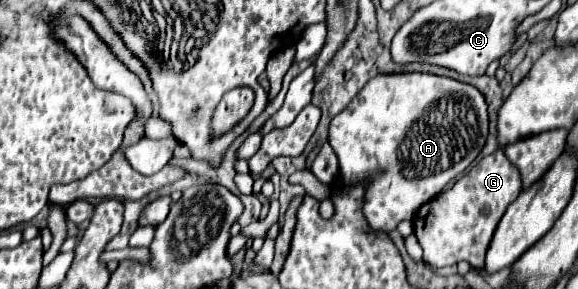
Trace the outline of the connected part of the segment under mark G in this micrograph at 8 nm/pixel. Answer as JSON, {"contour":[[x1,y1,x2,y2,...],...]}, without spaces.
{"contour":[[497,149,495,153,483,157,461,179,457,179,451,189,439,193,419,209,417,221,423,225,415,225,415,237,423,249,423,261,431,267,447,267,459,261,469,261,473,267,483,269,485,251,493,231,509,203,513,203,519,193,519,171,511,167,505,153]]}

